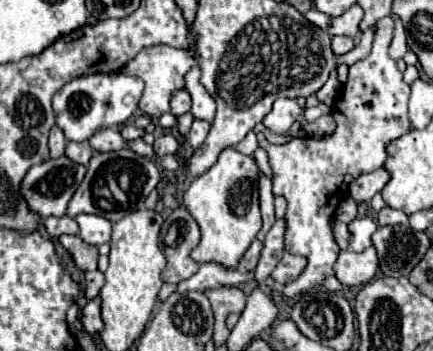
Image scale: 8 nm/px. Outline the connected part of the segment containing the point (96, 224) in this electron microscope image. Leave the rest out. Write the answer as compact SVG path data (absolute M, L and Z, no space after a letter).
M77 215L75 221L79 223L79 237L87 245L103 245L111 239L111 223L99 215Z

